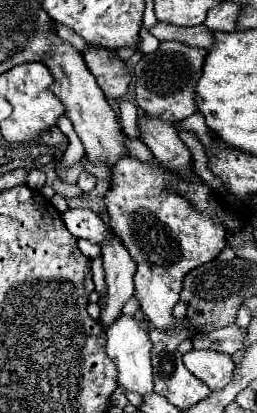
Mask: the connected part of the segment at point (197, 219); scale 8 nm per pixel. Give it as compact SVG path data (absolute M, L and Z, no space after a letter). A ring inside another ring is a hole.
M121 156L117 164L111 166L111 188L105 194L105 206L109 214L109 224L115 236L123 242L131 258L137 262L135 274L135 298L145 314L145 318L159 330L177 330L185 332L193 340L199 332L193 328L191 320L185 316L177 322L173 308L180 300L183 276L213 260L227 244L227 228L211 214L191 208L191 202L173 190L173 180L187 184L205 184L199 174L179 174L171 168L165 168L159 160L141 162L135 156Z

